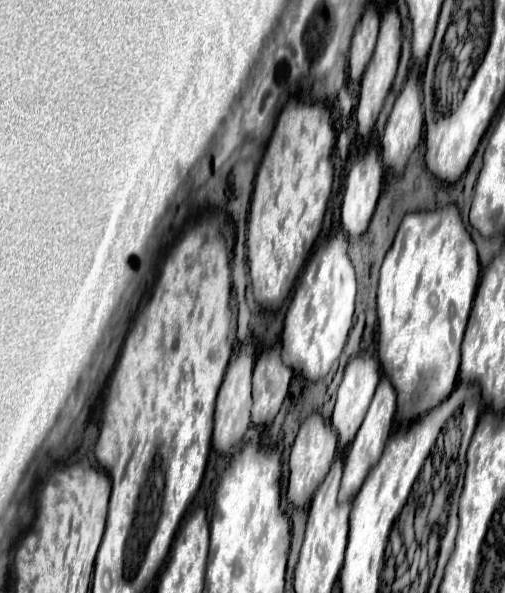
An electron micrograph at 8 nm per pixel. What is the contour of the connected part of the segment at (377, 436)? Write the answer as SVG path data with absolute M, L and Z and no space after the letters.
M382 374L380 382L378 382L378 388L374 392L372 404L370 404L370 408L368 408L368 412L362 420L362 426L356 432L352 444L348 446L346 460L344 460L344 476L342 476L342 484L340 484L340 500L354 498L358 488L362 486L362 480L366 478L366 472L378 462L378 458L384 450L384 444L386 444L386 440L392 432L394 412L396 412L396 392L394 392L394 386L390 384L390 380L386 380L386 374Z

